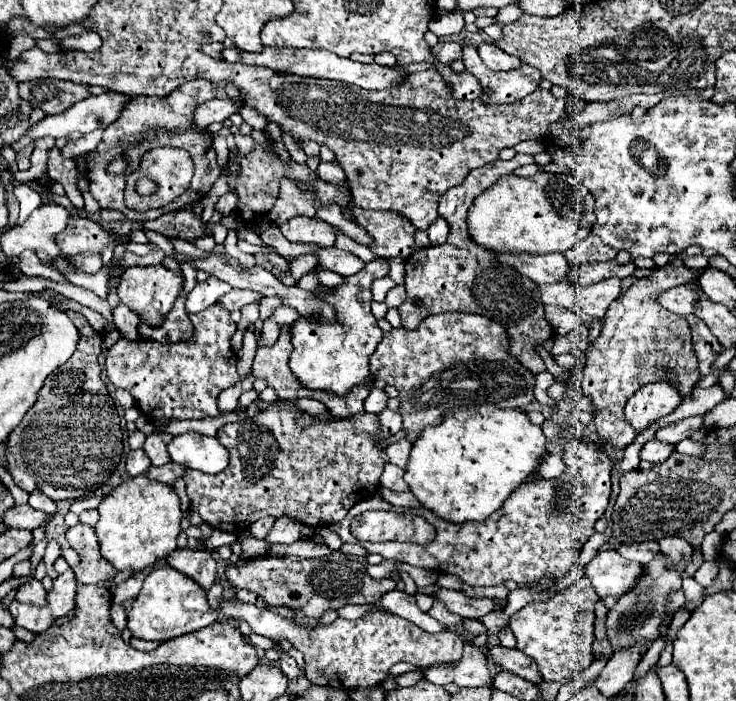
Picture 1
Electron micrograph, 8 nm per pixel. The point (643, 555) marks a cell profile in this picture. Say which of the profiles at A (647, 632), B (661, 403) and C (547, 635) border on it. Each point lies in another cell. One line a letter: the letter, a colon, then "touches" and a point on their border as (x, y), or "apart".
A: touches (653, 559)
B: apart
C: apart

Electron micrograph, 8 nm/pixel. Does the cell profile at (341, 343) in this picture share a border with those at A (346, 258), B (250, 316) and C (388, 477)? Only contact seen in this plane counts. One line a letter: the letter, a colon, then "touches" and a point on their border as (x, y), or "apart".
A: touches (356, 272)
B: apart
C: apart

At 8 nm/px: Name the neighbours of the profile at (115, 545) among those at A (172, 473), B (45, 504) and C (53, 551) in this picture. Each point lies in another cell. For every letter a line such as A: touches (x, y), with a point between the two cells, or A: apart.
A: touches (157, 481)
B: apart
C: apart

